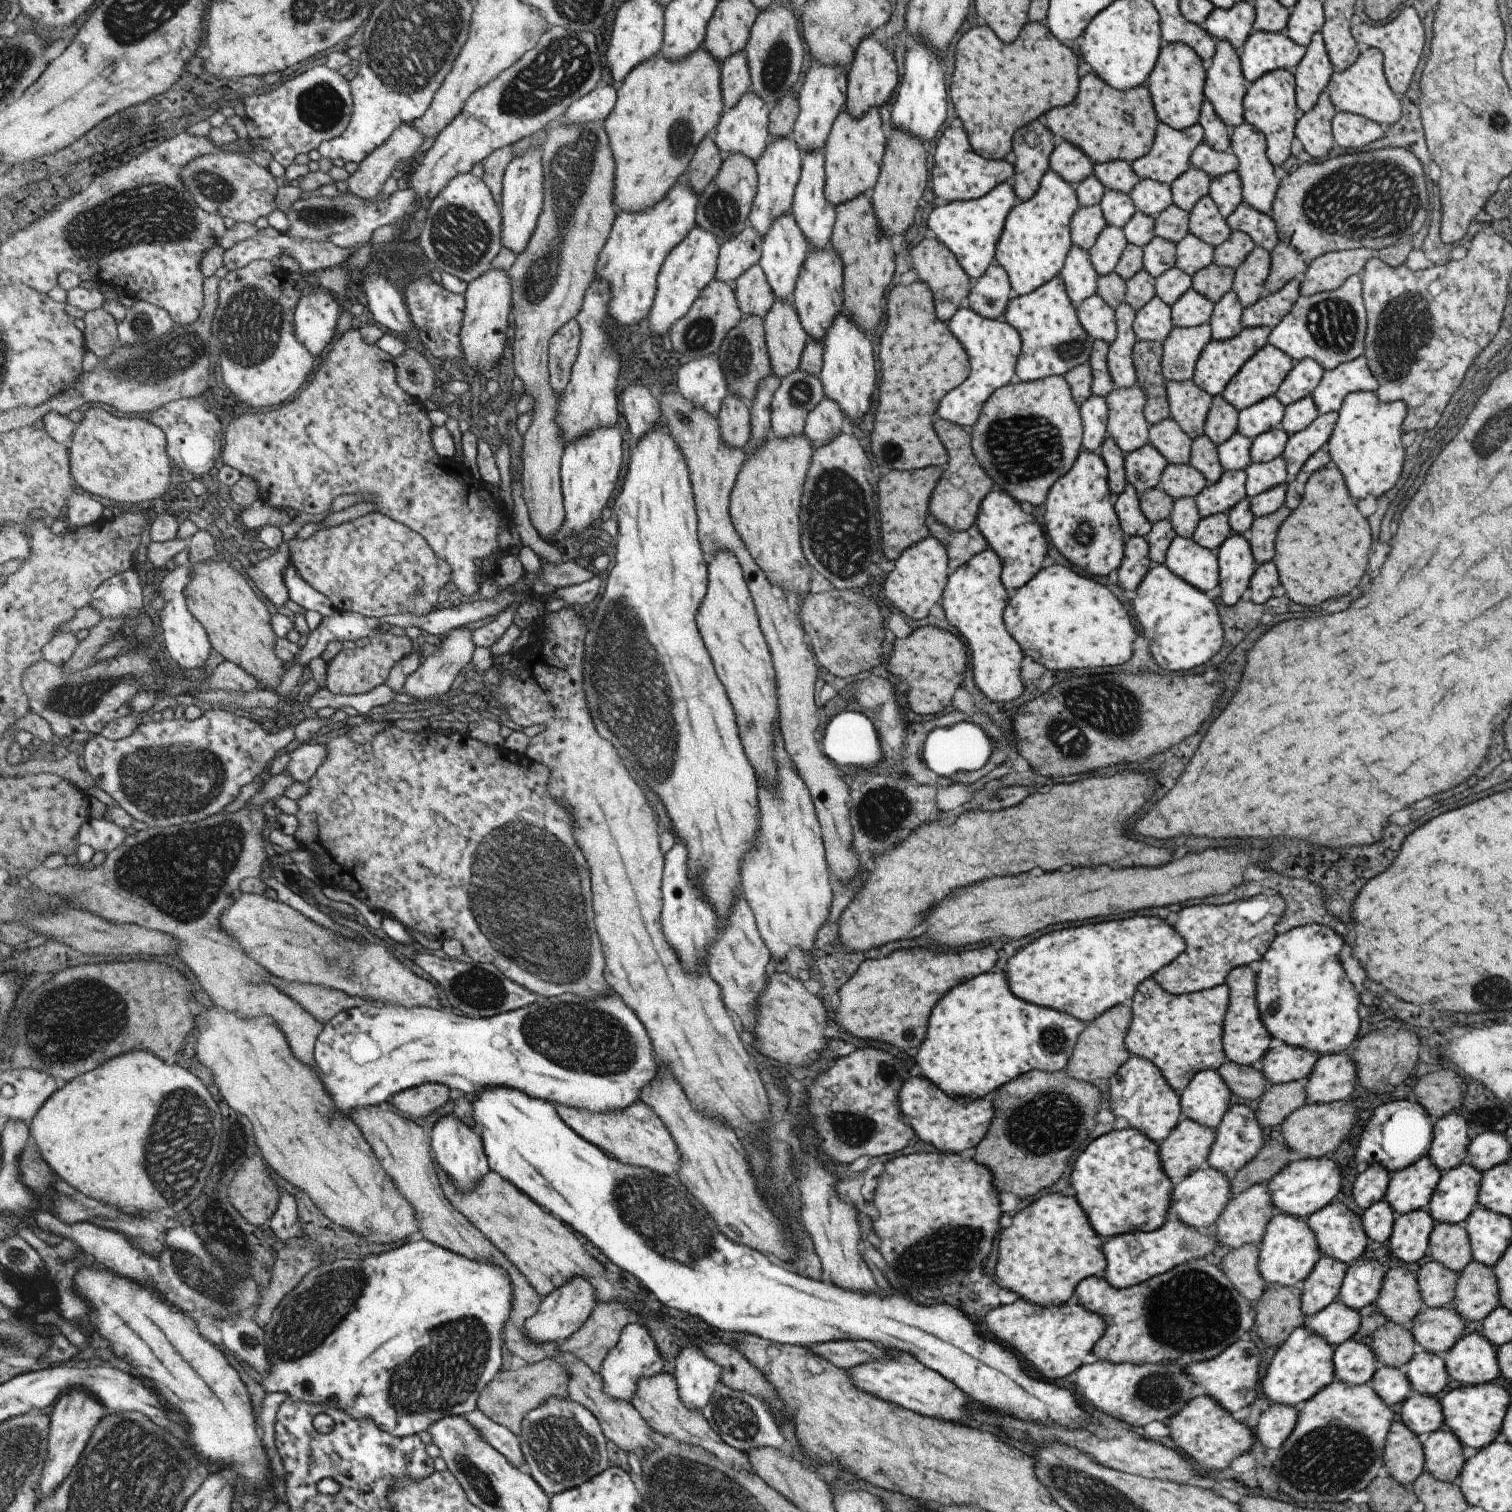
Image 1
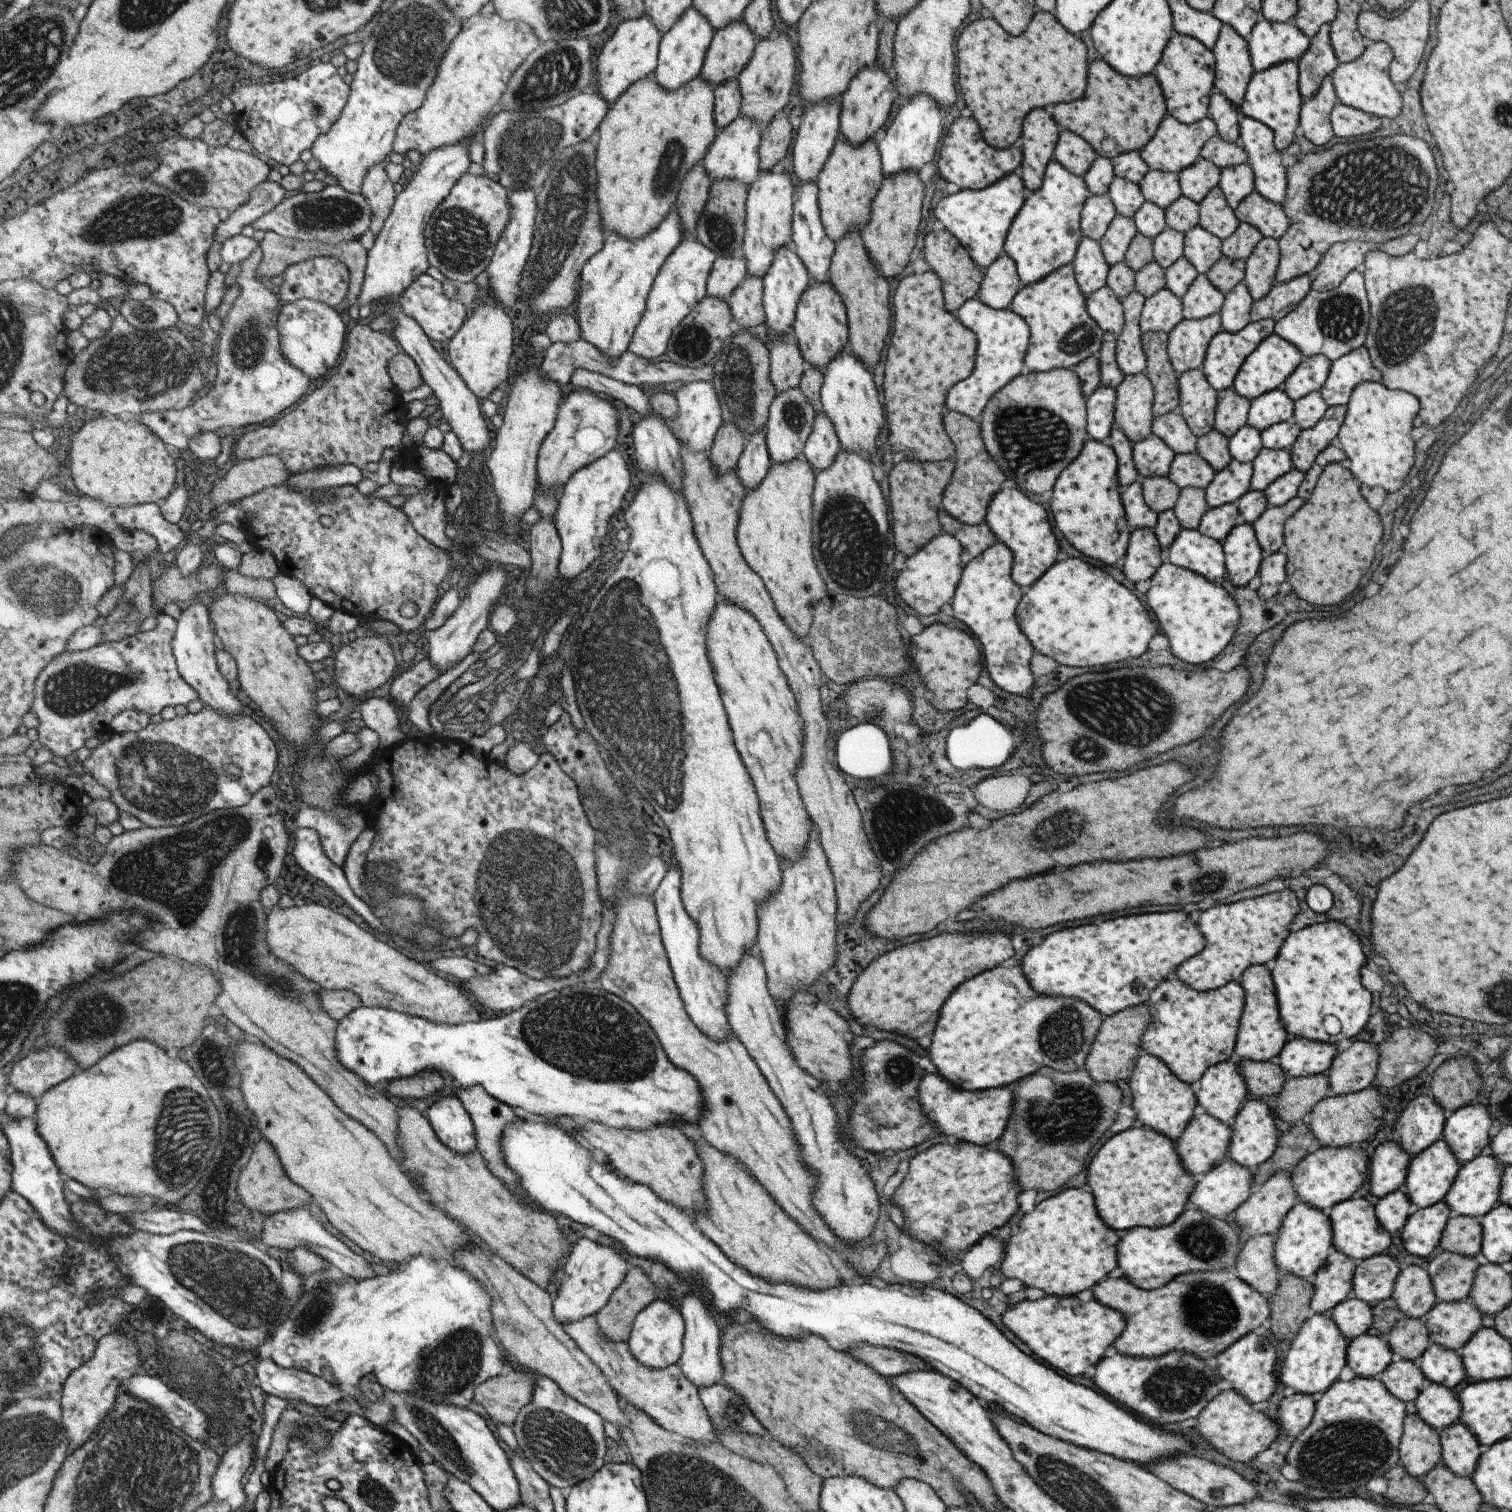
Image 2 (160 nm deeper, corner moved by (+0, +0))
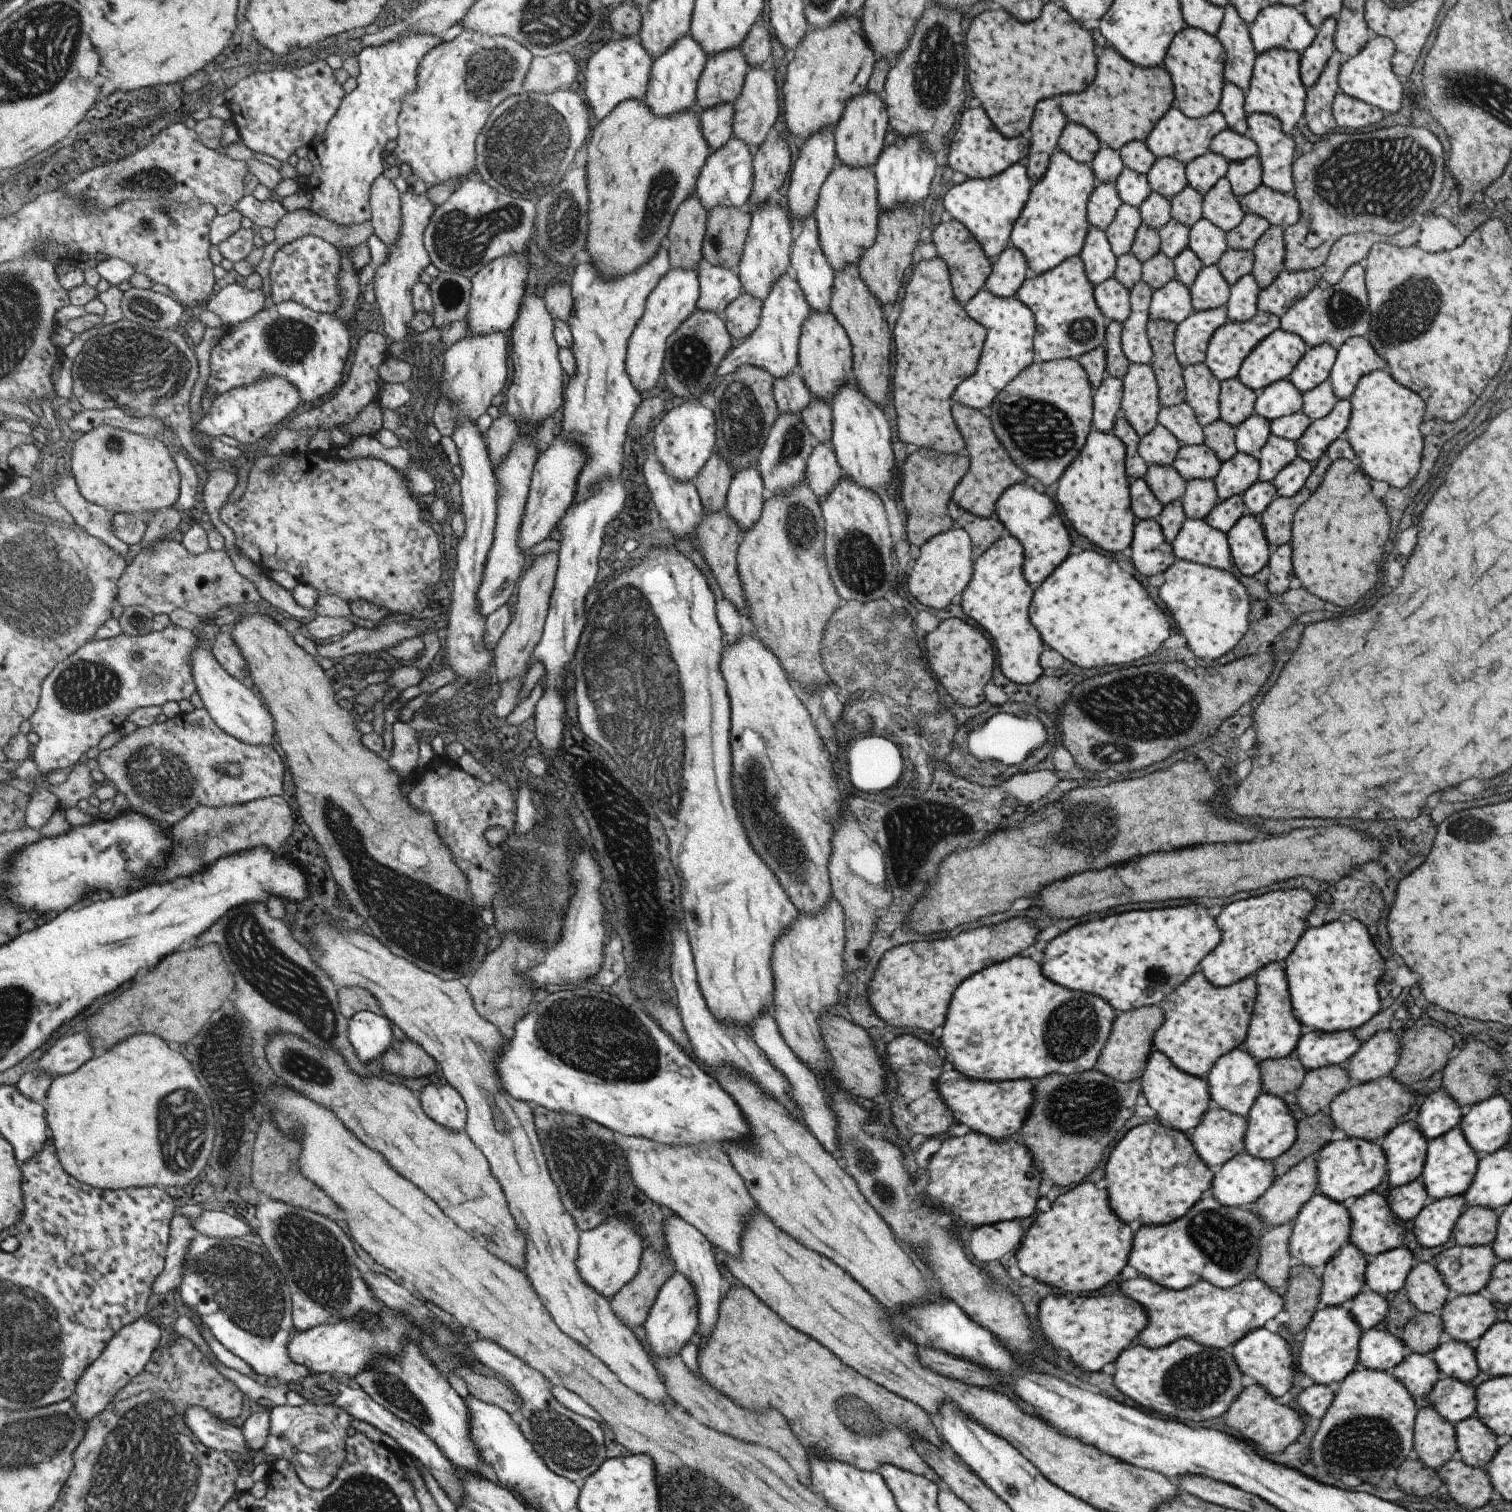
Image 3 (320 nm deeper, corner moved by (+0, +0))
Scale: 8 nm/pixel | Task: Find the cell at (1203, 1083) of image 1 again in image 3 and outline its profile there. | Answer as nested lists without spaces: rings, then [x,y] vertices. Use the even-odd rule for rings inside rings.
[[[1242,1046],[1220,1056],[1206,1072],[1205,1079],[1210,1092],[1210,1100],[1216,1102],[1219,1108],[1242,1117],[1246,1116],[1257,1095],[1262,1092],[1258,1062]]]

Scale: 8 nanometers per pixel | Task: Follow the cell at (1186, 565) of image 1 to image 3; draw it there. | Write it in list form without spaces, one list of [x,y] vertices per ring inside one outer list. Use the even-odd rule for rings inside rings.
[[[1186,518],[1170,542],[1178,559],[1229,570],[1229,545],[1226,533],[1211,528],[1203,519]]]

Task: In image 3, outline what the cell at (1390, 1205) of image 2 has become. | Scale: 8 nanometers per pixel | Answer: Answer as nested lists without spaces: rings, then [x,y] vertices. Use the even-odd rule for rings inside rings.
[[[1418,1178],[1406,1185],[1392,1187],[1386,1201],[1391,1212],[1394,1212],[1400,1221],[1409,1224],[1419,1214],[1423,1205],[1429,1204],[1432,1198],[1428,1197],[1423,1183]]]

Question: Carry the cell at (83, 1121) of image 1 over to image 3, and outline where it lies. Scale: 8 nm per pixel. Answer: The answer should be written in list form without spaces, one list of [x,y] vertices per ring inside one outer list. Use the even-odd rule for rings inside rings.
[[[136,1034],[129,1040],[116,1044],[105,1053],[96,1054],[87,1064],[84,1064],[75,1072],[59,1075],[51,1084],[46,1096],[48,1102],[47,1120],[50,1138],[58,1150],[58,1157],[62,1165],[71,1176],[82,1183],[105,1189],[128,1189],[139,1187],[150,1187],[162,1184],[165,1189],[171,1191],[173,1186],[185,1186],[193,1182],[207,1166],[211,1154],[213,1154],[213,1142],[215,1142],[215,1118],[213,1118],[213,1106],[207,1098],[205,1088],[201,1086],[199,1078],[195,1076],[193,1064],[185,1058],[185,1054],[173,1050],[168,1042],[159,1038],[157,1034]]]

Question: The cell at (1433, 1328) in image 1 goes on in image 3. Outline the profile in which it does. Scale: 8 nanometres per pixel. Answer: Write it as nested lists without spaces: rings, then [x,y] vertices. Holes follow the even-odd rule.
[[[1479,1293],[1450,1296],[1438,1316],[1449,1338],[1470,1345],[1496,1322],[1491,1300]]]

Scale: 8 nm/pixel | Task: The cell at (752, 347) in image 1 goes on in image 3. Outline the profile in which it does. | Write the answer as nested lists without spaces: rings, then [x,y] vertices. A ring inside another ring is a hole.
[[[751,365],[736,368],[735,372],[723,375],[721,382],[712,390],[716,424],[714,452],[726,461],[735,474],[757,463],[767,433],[776,419],[776,406],[772,395],[774,378],[766,371]]]

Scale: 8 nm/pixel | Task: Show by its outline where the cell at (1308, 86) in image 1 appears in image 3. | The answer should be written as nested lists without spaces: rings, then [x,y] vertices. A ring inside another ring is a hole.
[[[1333,17],[1325,18],[1311,44],[1300,54],[1299,76],[1305,88],[1315,84],[1324,64],[1334,51],[1332,38],[1335,21]]]

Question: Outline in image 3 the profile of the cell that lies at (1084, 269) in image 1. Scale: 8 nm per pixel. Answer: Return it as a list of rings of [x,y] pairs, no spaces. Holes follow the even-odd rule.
[[[1089,226],[1078,255],[1081,257],[1085,276],[1092,286],[1114,276],[1117,257],[1101,229]]]

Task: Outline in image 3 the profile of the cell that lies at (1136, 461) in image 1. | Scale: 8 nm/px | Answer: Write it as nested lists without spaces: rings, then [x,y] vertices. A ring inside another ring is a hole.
[[[1157,424],[1138,442],[1139,456],[1153,465],[1171,465],[1180,442],[1163,426]]]

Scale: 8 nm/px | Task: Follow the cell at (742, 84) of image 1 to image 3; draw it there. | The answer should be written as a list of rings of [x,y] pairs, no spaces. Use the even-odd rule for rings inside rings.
[[[718,105],[702,110],[698,116],[702,135],[712,152],[721,148],[732,137],[732,105]]]

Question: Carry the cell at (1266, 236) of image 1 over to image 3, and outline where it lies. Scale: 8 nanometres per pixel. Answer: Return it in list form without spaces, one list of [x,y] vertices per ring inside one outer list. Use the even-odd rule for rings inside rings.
[[[1260,184],[1245,196],[1236,197],[1242,211],[1262,216],[1270,225],[1288,227],[1298,219],[1298,200]]]

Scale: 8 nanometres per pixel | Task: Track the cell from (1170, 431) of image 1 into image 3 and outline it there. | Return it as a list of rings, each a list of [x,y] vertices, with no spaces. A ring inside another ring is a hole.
[[[1184,400],[1176,405],[1160,407],[1156,421],[1175,436],[1181,445],[1200,445],[1204,442],[1202,426]]]

